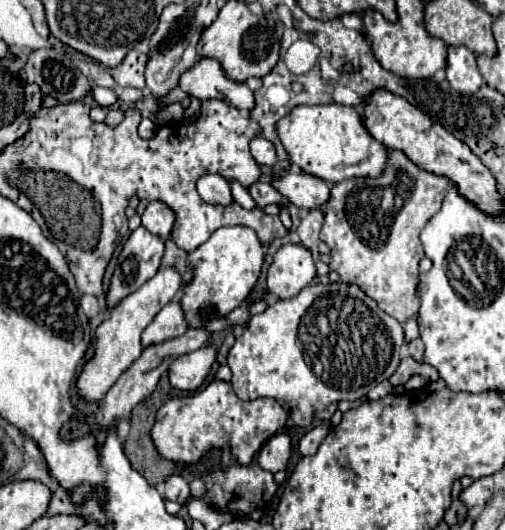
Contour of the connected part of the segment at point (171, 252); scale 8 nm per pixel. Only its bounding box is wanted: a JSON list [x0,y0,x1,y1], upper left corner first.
[161,240,193,284]

